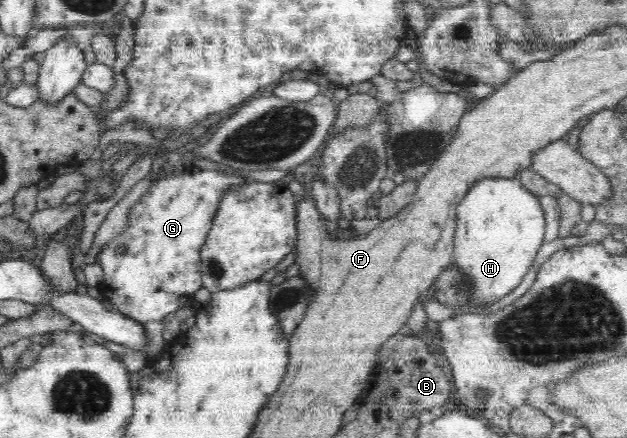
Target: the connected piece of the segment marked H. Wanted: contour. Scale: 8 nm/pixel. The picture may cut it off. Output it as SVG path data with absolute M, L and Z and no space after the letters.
M484 178L457 207L453 264L469 283L469 301L492 303L516 289L544 243L546 220L538 196L515 178Z

